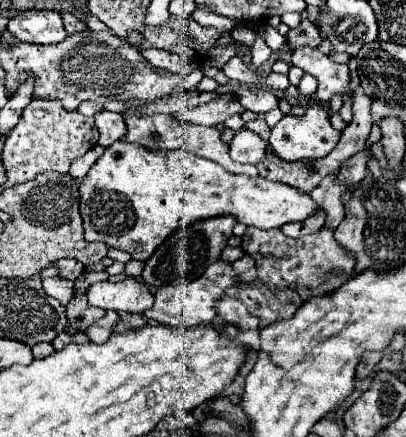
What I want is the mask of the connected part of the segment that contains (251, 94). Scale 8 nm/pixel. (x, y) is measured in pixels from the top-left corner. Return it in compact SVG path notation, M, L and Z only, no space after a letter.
M238 88L236 90L238 98L240 98L240 104L246 108L246 110L252 110L256 114L264 114L272 108L278 108L278 98L268 92L268 90L248 90L248 88Z

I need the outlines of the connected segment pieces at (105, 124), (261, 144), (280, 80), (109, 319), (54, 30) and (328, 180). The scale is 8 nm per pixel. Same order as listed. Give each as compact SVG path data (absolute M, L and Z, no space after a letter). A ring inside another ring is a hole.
M100 112L94 118L96 118L96 128L100 132L100 138L98 138L100 146L108 148L126 134L126 124L124 124L124 118L120 118L120 114Z
M250 130L236 132L232 144L230 144L230 158L244 164L258 164L264 160L266 154L266 140L262 140L258 134Z
M268 74L264 84L270 86L272 90L286 90L288 88L288 78L282 76L282 74Z
M108 310L100 320L96 320L94 324L90 324L86 328L86 336L92 340L92 342L106 342L108 336L112 334L112 326L118 322L118 314L114 310Z
M24 10L8 22L8 30L20 42L56 44L66 38L62 16L48 10Z
M326 176L320 182L320 186L310 192L312 200L322 210L326 210L326 222L318 232L304 236L302 240L284 236L278 228L272 228L272 230L262 230L262 228L254 228L254 226L246 228L246 232L242 236L242 250L254 258L256 270L258 270L258 280L254 280L252 284L260 284L268 290L260 296L252 294L250 300L242 300L254 316L258 316L260 320L266 320L266 322L286 320L308 298L324 296L324 294L340 288L340 284L344 284L346 280L350 280L354 276L356 258L348 250L344 250L340 244L336 244L336 240L334 240L336 224L340 224L344 218L344 206L340 200L344 190L348 190L348 186L342 184L338 180L338 176Z

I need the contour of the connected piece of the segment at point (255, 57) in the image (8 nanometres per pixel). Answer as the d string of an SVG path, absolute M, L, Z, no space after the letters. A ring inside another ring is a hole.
M256 36L254 44L252 44L250 54L252 54L252 66L254 66L254 68L258 68L262 62L266 62L266 60L268 60L270 50L268 50L268 46L266 46L266 42L264 42L264 38L262 38L262 36Z

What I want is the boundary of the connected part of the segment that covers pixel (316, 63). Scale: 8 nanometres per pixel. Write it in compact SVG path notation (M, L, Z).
M298 48L296 52L292 52L292 66L302 68L318 80L318 88L314 92L316 100L330 100L350 82L348 66L332 62L316 48Z

